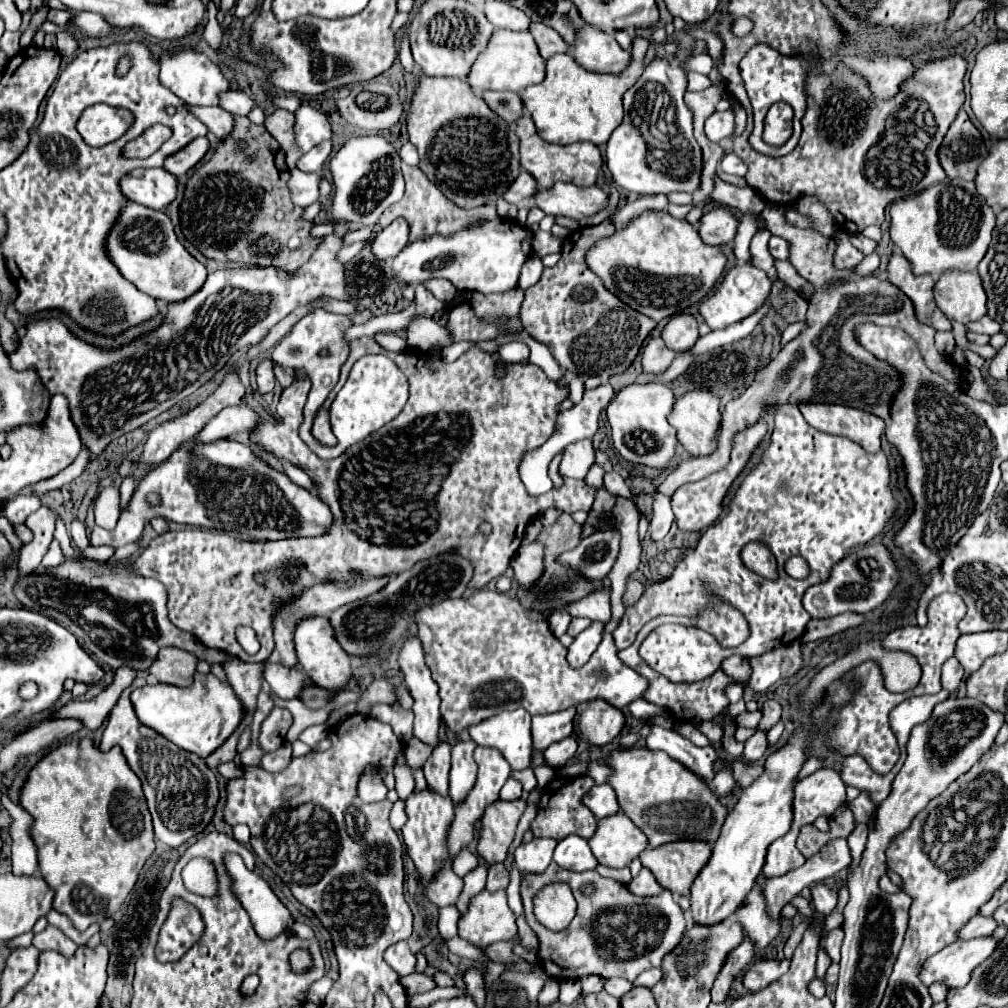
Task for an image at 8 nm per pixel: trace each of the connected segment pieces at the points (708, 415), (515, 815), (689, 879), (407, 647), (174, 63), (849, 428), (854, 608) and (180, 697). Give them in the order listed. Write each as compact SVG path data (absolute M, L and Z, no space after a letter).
M707 390L687 392L677 398L669 424L677 428L677 438L691 456L709 456L717 450L719 398Z
M521 798L511 802L497 800L493 802L493 806L485 808L477 838L477 854L487 864L497 864L505 860L507 850L515 838L515 828L525 808L527 802Z
M671 842L669 846L645 850L645 854L641 854L639 860L643 862L645 868L649 868L653 872L653 876L657 878L657 882L665 890L681 894L681 896L689 896L693 880L703 870L703 866L709 862L709 858L711 858L711 844L705 844L705 842Z
M409 638L403 648L401 648L401 654L399 654L399 666L403 670L403 676L405 676L405 682L407 682L407 688L415 700L413 704L413 714L415 714L415 728L413 728L413 734L429 744L431 748L439 746L439 724L441 724L441 714L439 714L439 694L437 694L437 684L433 682L431 678L431 670L427 668L425 664L425 654L423 654L423 646L421 646L421 640L419 638Z
M187 50L187 52L163 54L159 60L161 60L161 74L159 74L161 84L173 90L173 94L177 94L189 106L219 106L219 96L231 90L229 78L225 78L219 66L215 66L205 54Z
M835 404L799 406L799 410L803 412L805 420L821 432L847 436L871 454L881 448L881 434L885 432L885 422L869 412Z
M865 544L837 562L825 582L807 588L803 596L803 608L811 614L811 618L829 618L843 612L867 614L883 606L883 602L897 586L897 578L899 574L889 550L883 544Z
M197 674L193 686L187 688L169 684L147 684L143 688L135 688L131 692L131 702L143 726L153 728L179 748L195 752L203 758L215 752L225 742L225 738L233 734L237 722L241 722L241 704L237 704L233 688L219 682L219 678L213 674Z

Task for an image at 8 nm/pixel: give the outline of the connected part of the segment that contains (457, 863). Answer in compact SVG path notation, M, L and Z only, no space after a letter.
M461 848L461 850L455 854L455 858L453 858L453 872L455 872L457 876L465 876L465 874L471 872L477 864L479 864L479 862L477 862L477 856L471 854L467 848Z

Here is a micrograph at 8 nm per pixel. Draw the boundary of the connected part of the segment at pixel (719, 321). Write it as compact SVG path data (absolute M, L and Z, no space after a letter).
M739 262L735 268L727 270L723 276L723 282L719 284L717 292L713 296L707 296L701 304L699 304L699 314L705 318L705 322L709 324L709 328L727 328L747 316L751 316L753 312L757 312L771 294L771 282L767 278L767 274L759 268L753 268L751 264Z

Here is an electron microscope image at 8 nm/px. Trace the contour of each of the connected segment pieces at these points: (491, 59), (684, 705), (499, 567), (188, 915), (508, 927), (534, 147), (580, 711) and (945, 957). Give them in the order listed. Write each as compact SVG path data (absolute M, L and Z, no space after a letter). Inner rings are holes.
M497 30L481 58L477 58L477 64L473 64L473 70L469 72L467 82L481 94L483 90L511 90L511 92L523 92L531 84L539 84L545 80L545 60L541 58L537 44L531 36L531 32L509 32L509 30Z
M637 638L629 648L625 648L625 650L619 652L619 658L621 658L627 666L631 666L633 670L637 670L639 674L643 674L645 678L649 678L649 694L645 694L645 700L667 708L667 710L673 714L673 718L679 718L679 720L689 720L689 718L693 718L693 716L697 716L697 718L701 718L701 720L713 720L717 714L721 714L721 712L725 710L725 706L727 706L725 686L729 686L729 684L735 682L731 676L727 676L725 672L719 670L717 674L713 674L713 676L709 676L709 678L705 678L705 680L701 680L701 682L673 684L673 682L669 682L665 676L657 674L655 670L651 670L651 668L643 662L643 658L637 654L641 642L643 642L643 638Z
M361 336L351 342L351 354L341 370L341 384L345 374L349 374L355 360L365 354L389 354L389 358L399 366L399 370L409 380L409 400L401 414L393 418L389 424L369 434L365 440L349 446L339 458L323 460L309 450L309 446L299 438L299 426L303 422L303 406L309 392L309 380L305 374L297 372L295 382L283 390L277 412L281 416L279 426L255 426L249 434L249 440L269 454L283 458L301 470L305 470L315 482L315 494L329 504L333 510L333 526L331 532L321 538L289 538L277 542L249 542L239 540L232 535L215 530L195 528L195 530L179 530L159 534L141 552L141 556L133 562L133 572L157 578L169 590L169 620L189 634L193 634L199 642L209 648L225 650L245 662L263 662L269 658L273 650L273 616L275 612L297 600L305 590L315 584L325 584L329 580L337 584L355 582L353 576L361 580L393 576L409 570L415 562L421 562L439 554L459 554L473 564L473 578L467 588L479 590L497 576L503 576L509 568L511 558L515 556L525 526L535 520L547 508L557 508L567 514L575 510L591 510L595 500L595 488L585 480L563 478L563 486L557 490L549 490L541 496L529 496L523 488L523 482L517 474L517 462L525 450L533 446L545 444L557 428L557 404L561 404L569 390L559 388L553 380L545 376L539 366L533 364L511 364L507 366L505 378L495 378L493 356L471 348L453 364L439 362L439 372L431 372L427 368L427 356L421 350L405 350L405 352L389 352L379 346L373 338ZM487 522L491 524L491 534L481 534L479 526ZM255 574L263 574L265 584L261 586L255 580ZM237 626L251 626L257 632L261 642L261 650L257 654L247 654L237 638Z
M174 898L155 946L159 962L177 962L200 939L204 927L201 914L194 905Z
M505 890L479 892L463 918L459 918L459 936L477 948L487 948L493 942L511 940L517 934L515 914L509 908Z
M523 114L517 122L517 136L521 140L521 168L531 172L541 188L551 188L555 182L573 182L577 186L595 186L597 176L603 166L601 150L591 142L575 142L567 146L549 144L539 138L533 118L529 114ZM595 180L595 182L587 182Z
M589 700L577 706L577 734L589 744L609 744L625 726L625 714L603 700Z
M991 936L969 942L953 942L923 962L919 978L925 986L943 982L949 988L961 988L969 982L969 974L989 954L993 954L993 946L997 946L997 940Z

